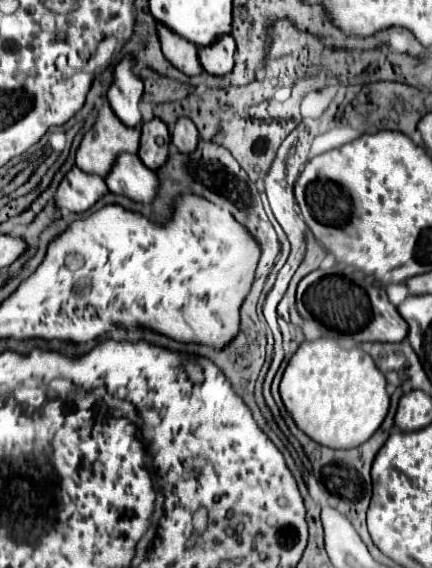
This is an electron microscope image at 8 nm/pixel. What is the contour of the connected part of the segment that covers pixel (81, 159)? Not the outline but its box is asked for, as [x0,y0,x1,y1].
[76,101,140,177]

